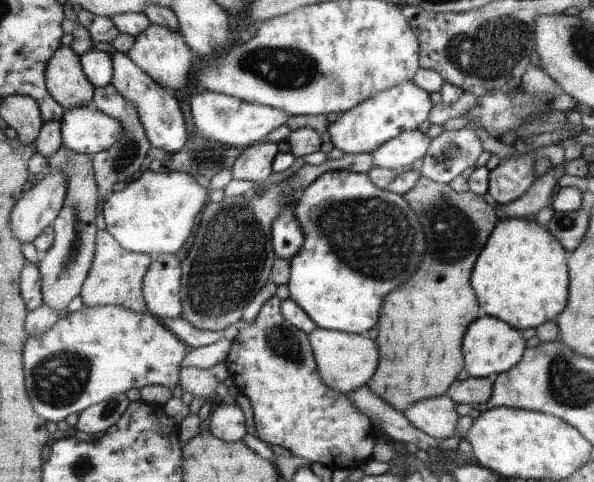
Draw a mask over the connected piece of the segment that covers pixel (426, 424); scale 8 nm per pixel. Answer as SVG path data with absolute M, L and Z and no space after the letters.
M448 395L422 399L403 413L417 429L437 438L439 442L457 439L457 422L461 415L457 411L456 400Z

